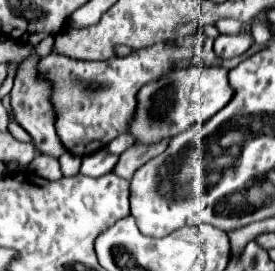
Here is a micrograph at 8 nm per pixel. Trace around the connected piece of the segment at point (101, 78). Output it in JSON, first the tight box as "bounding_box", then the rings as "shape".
{"bounding_box":[36,42,200,156],"shape":[[[162,42],[144,50],[136,50],[126,58],[110,58],[108,62],[74,60],[60,54],[40,58],[36,70],[40,78],[52,84],[50,102],[56,116],[54,124],[64,148],[70,154],[88,156],[108,146],[128,128],[130,116],[136,108],[136,92],[140,90],[140,86],[168,74],[174,60],[196,56],[198,48],[200,44],[192,48],[176,48],[170,42]]]}

